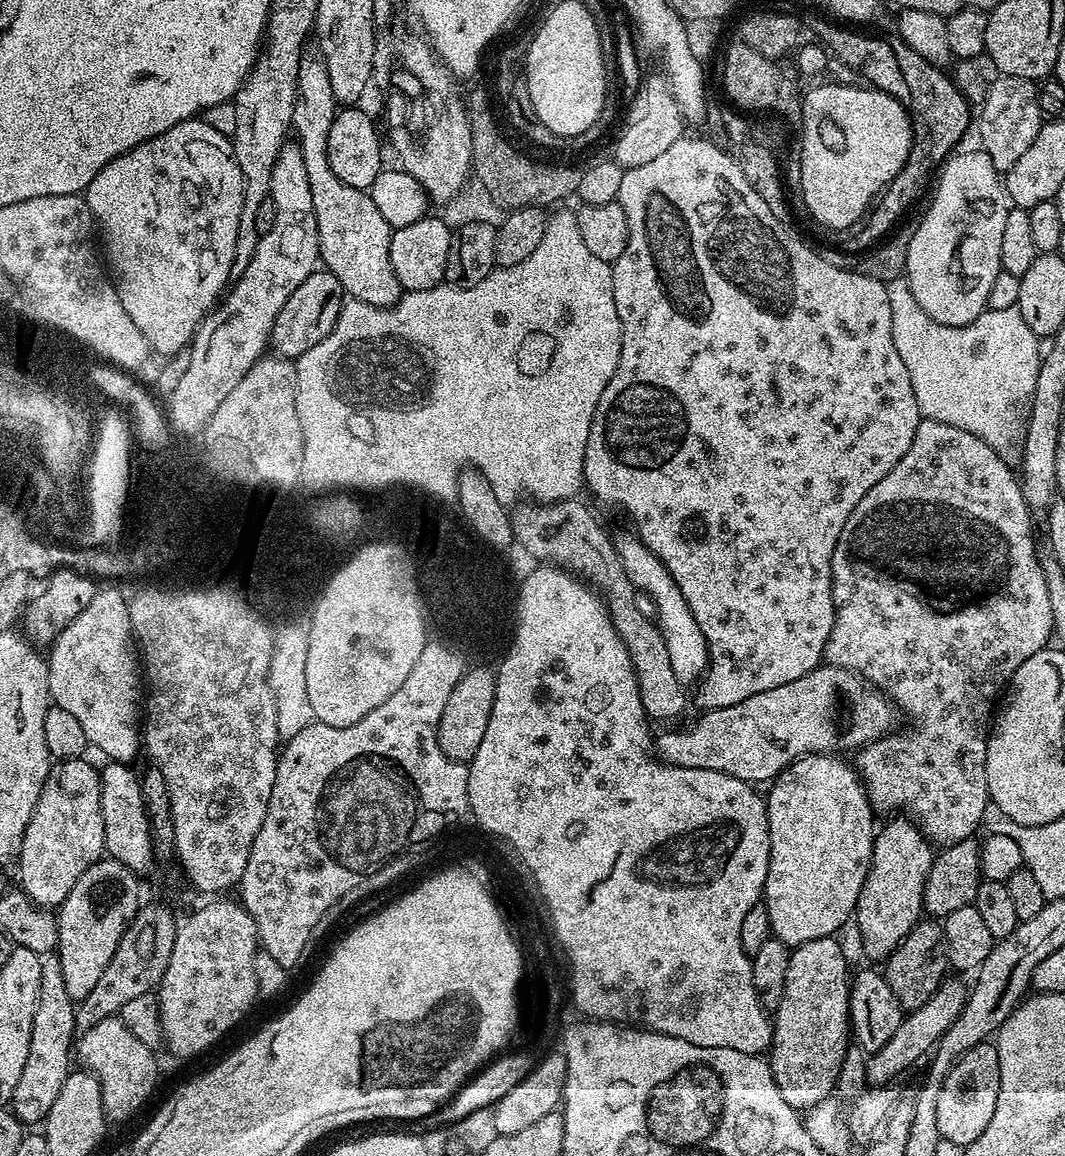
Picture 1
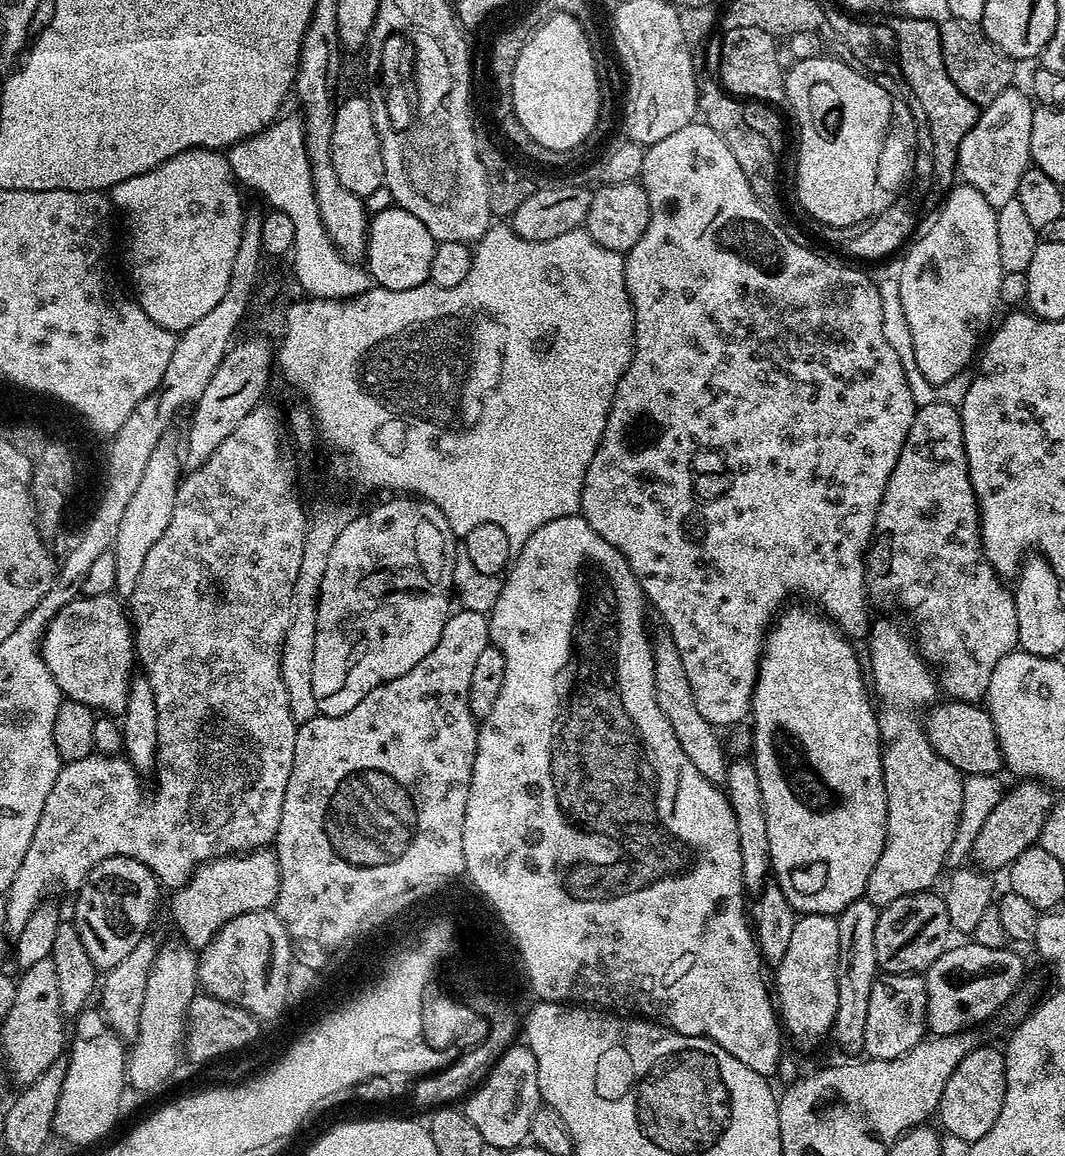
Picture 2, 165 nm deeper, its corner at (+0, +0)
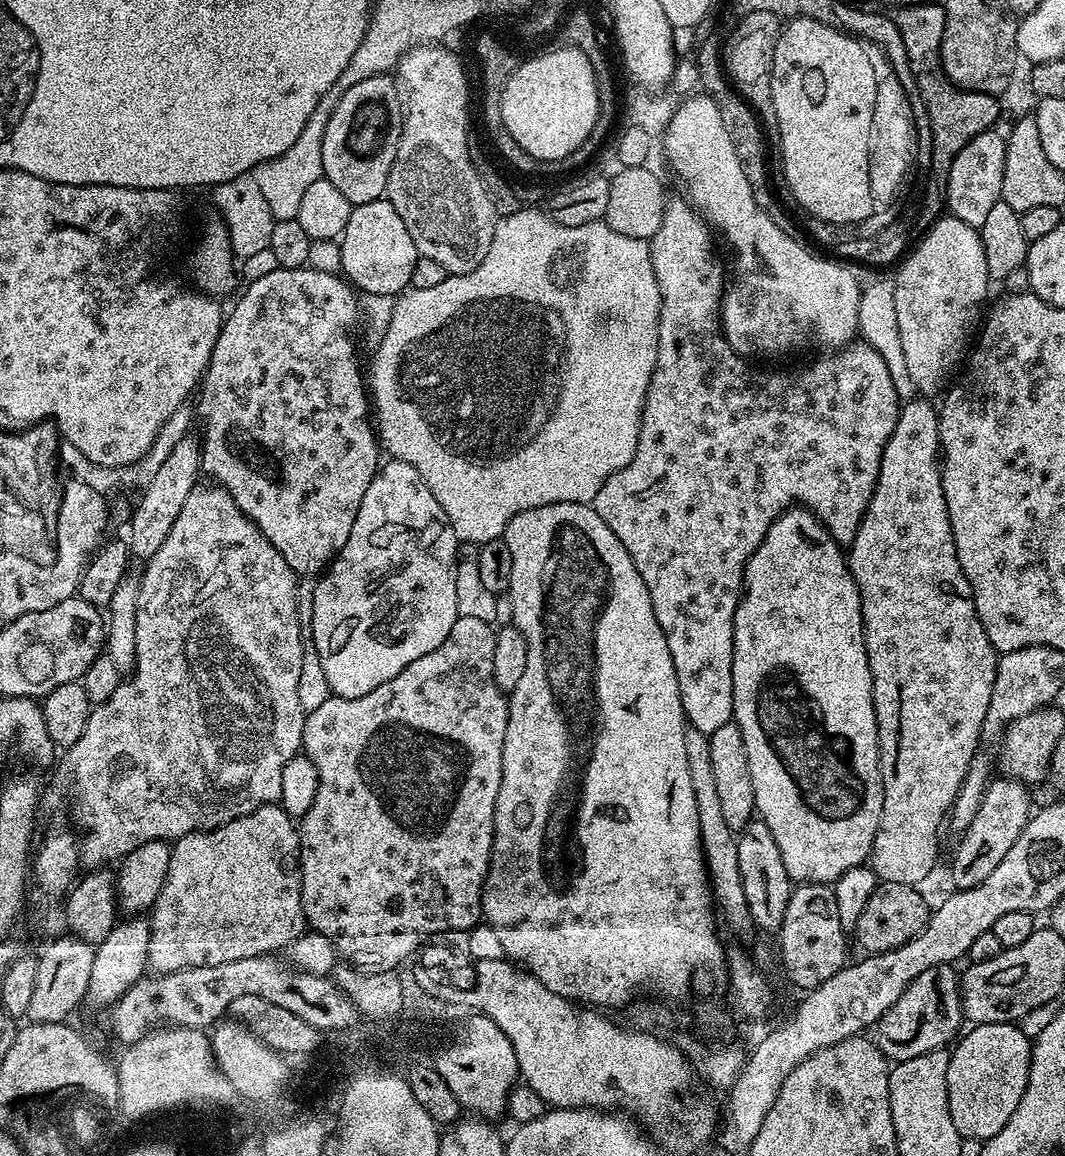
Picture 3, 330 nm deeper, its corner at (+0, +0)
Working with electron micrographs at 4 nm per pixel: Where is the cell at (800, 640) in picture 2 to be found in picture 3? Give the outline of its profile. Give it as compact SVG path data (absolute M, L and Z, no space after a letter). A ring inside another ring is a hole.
M793 506L782 513L748 560L740 605L734 610L732 673L732 714L746 742L759 819L774 836L792 882L831 886L846 870L861 867L871 857L884 791L858 586L841 545L807 508Z

